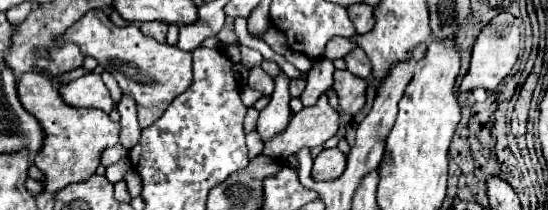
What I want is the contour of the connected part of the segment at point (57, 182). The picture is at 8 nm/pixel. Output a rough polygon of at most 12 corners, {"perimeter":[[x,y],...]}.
{"perimeter":[[41,74],[19,100],[45,140],[45,192],[89,180],[119,142],[119,124],[64,104]]}

